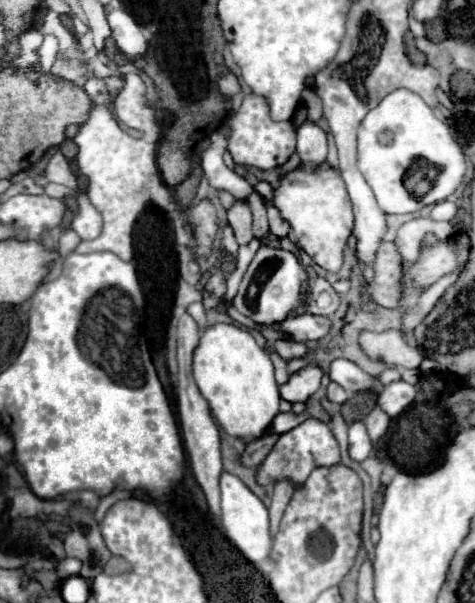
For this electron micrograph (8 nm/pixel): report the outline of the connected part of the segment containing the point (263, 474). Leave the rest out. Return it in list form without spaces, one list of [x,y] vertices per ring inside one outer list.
[[[308,417],[298,427],[294,427],[288,433],[282,433],[278,437],[272,451],[266,455],[262,465],[256,469],[256,481],[260,485],[288,481],[294,487],[300,487],[316,467],[330,467],[330,465],[338,465],[338,463],[340,463],[340,445],[338,445],[332,429],[326,423],[322,423],[314,417]]]

